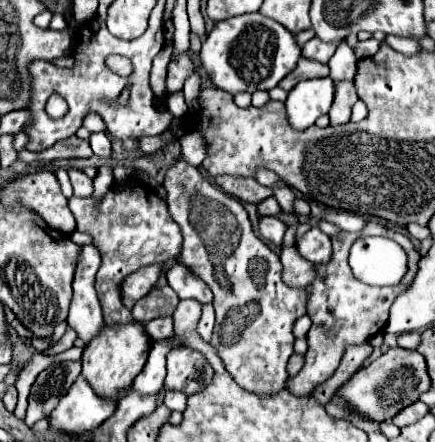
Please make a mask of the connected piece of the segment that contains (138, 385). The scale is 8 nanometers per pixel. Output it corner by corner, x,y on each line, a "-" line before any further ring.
173,338
163,340
163,342
153,342
147,364
143,368
143,372
135,378
133,382
133,390
141,392
141,394
157,394
163,388
163,380
167,376
167,368
165,368
165,358
169,348
173,348

